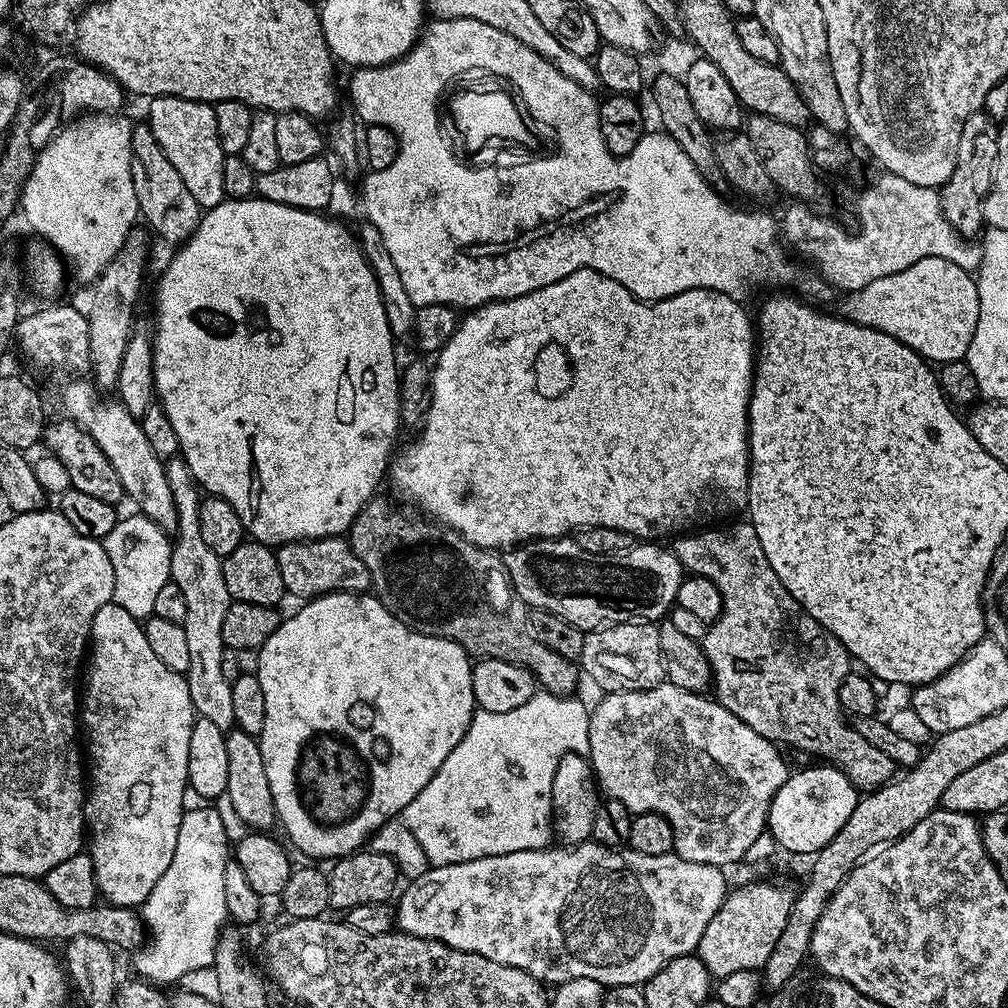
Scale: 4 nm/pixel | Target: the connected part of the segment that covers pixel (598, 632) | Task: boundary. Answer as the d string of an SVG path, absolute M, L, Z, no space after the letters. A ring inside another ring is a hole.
M652 622L608 624L589 631L578 664L583 675L585 672L605 693L650 690L666 680L662 646L658 646L658 627Z

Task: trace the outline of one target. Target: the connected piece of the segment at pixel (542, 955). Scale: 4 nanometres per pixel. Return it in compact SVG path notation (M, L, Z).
M595 842L556 847L560 848L549 846L538 850L518 850L514 854L498 854L490 858L474 858L470 862L429 867L428 871L408 884L409 888L405 892L403 889L399 893L394 904L395 927L411 936L437 940L454 950L482 954L482 958L490 958L490 962L502 962L518 970L526 970L526 974L530 974L535 980L548 986L565 984L574 978L594 978L594 982L605 986L618 984L643 986L647 980L654 978L654 974L658 974L658 970L662 970L662 966L666 966L666 962L679 956L690 956L695 953L702 933L706 931L706 926L710 926L710 918L718 914L722 902L728 897L730 891L730 883L728 884L727 878L724 877L723 867L702 862L686 862L677 856L675 851L655 856L654 854L638 854L627 846L607 848Z

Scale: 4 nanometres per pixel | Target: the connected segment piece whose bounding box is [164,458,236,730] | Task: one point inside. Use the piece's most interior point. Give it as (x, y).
(196, 570)

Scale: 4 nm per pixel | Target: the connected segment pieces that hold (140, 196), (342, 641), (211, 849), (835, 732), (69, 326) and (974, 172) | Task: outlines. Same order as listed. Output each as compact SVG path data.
M146 122L135 123L131 132L131 150L136 169L133 169L134 194L137 195L140 216L150 228L171 246L178 246L192 236L202 215L186 182L162 152L153 131Z
M331 592L325 596L317 596L309 599L292 617L281 619L278 630L274 630L274 634L270 634L267 644L260 647L260 661L255 673L258 682L262 682L262 698L266 698L266 726L262 726L262 734L259 736L260 749L262 750L262 762L266 762L266 778L270 781L270 794L274 794L274 806L276 807L276 815L279 823L284 824L284 832L292 839L291 847L295 850L302 851L309 858L321 856L327 862L335 861L341 856L346 856L350 852L363 849L369 843L370 838L389 820L399 817L403 813L405 806L410 802L414 802L414 798L418 794L418 790L422 790L422 786L426 786L426 782L430 782L430 778L434 778L434 774L438 770L438 766L442 766L442 762L450 754L450 750L454 750L454 746L458 746L458 742L462 742L462 738L466 734L466 730L472 721L473 712L477 711L476 699L474 698L474 686L472 685L472 666L473 661L470 659L468 651L462 646L458 646L458 642L447 640L441 636L427 636L421 632L415 632L414 629L406 627L398 618L394 618L394 614L390 614L390 610L386 610L386 606L375 595L361 594L359 592Z
M198 806L185 809L170 865L140 906L150 941L133 953L135 973L160 986L190 972L209 969L220 931L228 920L224 868L230 859L230 841L216 808Z
M740 522L708 526L691 534L677 535L674 540L676 557L685 573L710 578L710 582L718 586L718 594L722 594L722 614L708 625L702 641L712 667L711 687L715 700L726 706L730 714L742 718L754 734L762 734L762 738L780 746L789 744L792 750L806 752L812 758L821 756L824 759L821 761L846 774L861 793L883 787L893 779L892 771L897 771L898 766L852 728L838 699L840 682L850 675L847 649L798 603L786 586L782 586L782 578L774 574L774 566L770 566L766 550L762 550L762 542L758 542L758 530L754 530L750 522L736 523Z
M52 302L49 308L44 308L41 312L36 312L33 316L28 316L28 314L21 315L20 319L16 321L16 331L14 333L14 344L20 347L20 352L24 355L24 360L28 364L33 364L40 372L72 372L73 377L80 378L85 374L91 373L92 370L92 358L90 356L90 326L88 325L87 315L83 311L79 312L72 304L56 304L60 302Z
M981 110L970 114L962 126L962 138L958 142L958 158L954 166L954 174L939 189L942 210L950 222L952 229L964 238L976 238L981 235L985 227L984 196L980 192L980 175L995 161L998 154L998 134L1000 129L997 121L988 117L987 112Z

